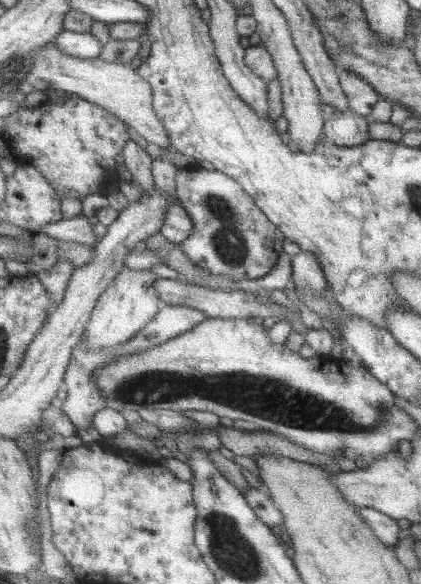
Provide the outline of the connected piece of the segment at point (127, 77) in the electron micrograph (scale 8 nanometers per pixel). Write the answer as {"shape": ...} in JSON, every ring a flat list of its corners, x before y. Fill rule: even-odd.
{"shape":[[56,40,48,43,33,57,32,71,29,81,36,78,44,81,49,88,58,88,71,94,76,94,102,108,108,109,112,114,119,116,127,125,138,132,148,143,154,143,173,151,170,144,170,135,164,127,163,120,156,114,154,102,155,93,150,84,137,69,130,68,129,63,115,63,96,59,82,59,63,52]]}

